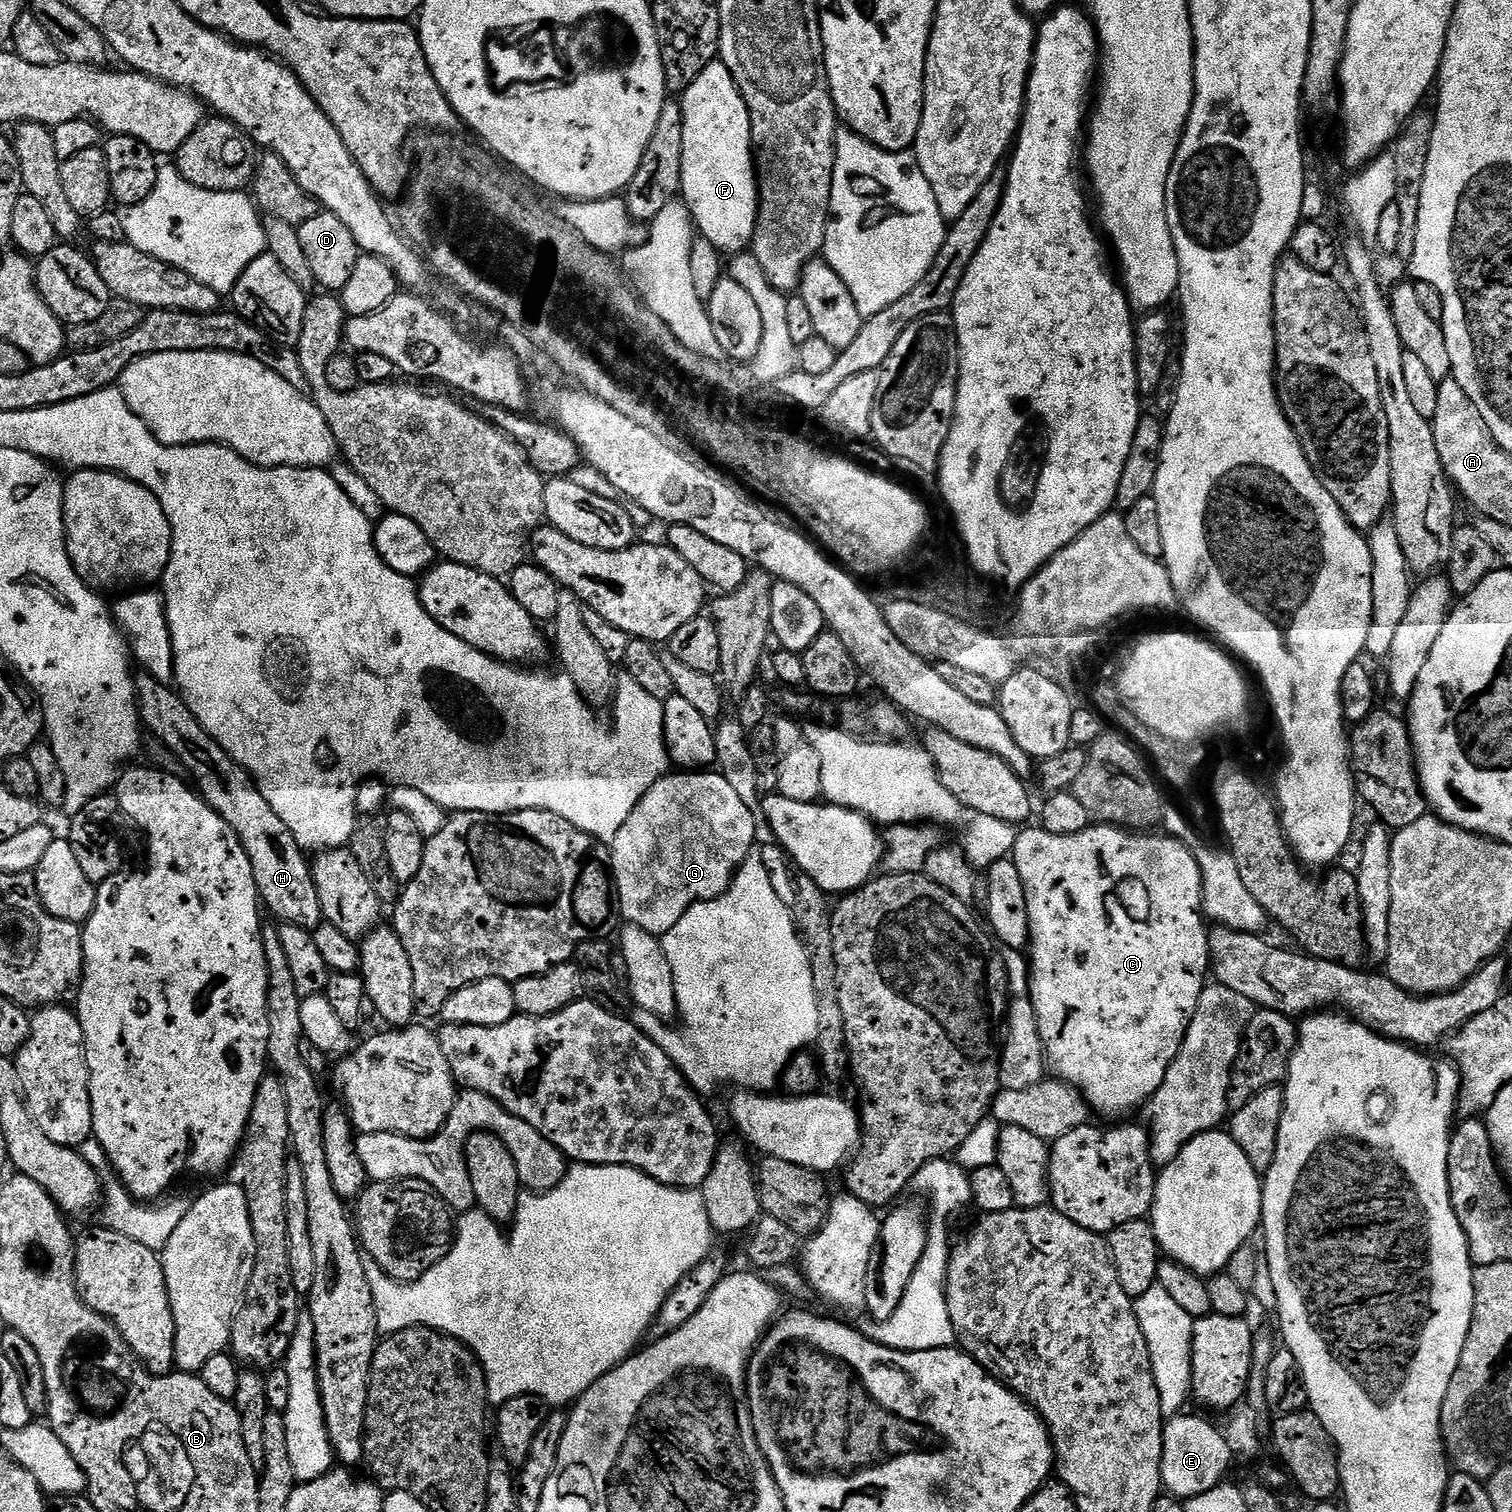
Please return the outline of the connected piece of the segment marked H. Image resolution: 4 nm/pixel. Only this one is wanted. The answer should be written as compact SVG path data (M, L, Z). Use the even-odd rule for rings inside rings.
M141 671L135 677L135 681L136 709L140 711L141 725L147 731L149 728L152 731L151 735L164 743L172 751L174 758L178 758L178 762L182 762L187 779L194 785L195 791L199 792L200 797L224 819L226 826L234 830L238 842L242 842L242 850L246 850L246 858L250 858L250 870L254 870L254 882L263 907L267 911L269 908L277 916L275 919L280 924L311 930L325 923L322 902L318 902L318 890L314 886L309 857L304 857L307 856L305 849L300 847L294 834L290 834L286 822L282 822L282 818L274 814L274 806L270 806L270 802L262 798L260 787L256 785L250 773L236 764L234 758L230 758L230 754L226 754L226 750L222 750L222 746L218 746L218 742L214 742L214 738L206 734L206 730L202 730L198 718L190 714L190 706L186 706L184 697L171 683L154 678L146 671Z

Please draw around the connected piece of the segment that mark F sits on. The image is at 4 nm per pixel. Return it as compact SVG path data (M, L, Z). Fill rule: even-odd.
M718 58L698 74L698 78L692 80L692 85L682 93L682 107L684 110L684 125L682 126L682 182L680 190L683 203L688 206L688 215L692 217L695 231L703 239L708 240L722 254L735 254L743 252L752 243L752 235L756 229L756 212L760 209L760 193L756 187L756 165L752 155L752 131L750 130L750 114L730 70L726 70L724 63Z

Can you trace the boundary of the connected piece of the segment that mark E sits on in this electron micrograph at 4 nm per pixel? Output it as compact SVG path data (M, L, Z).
M1188 1415L1173 1416L1164 1426L1160 1478L1163 1487L1177 1498L1206 1494L1206 1490L1218 1486L1227 1477L1224 1475L1227 1474L1228 1467L1234 1463L1223 1431L1200 1416Z

